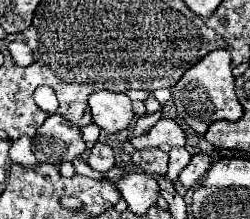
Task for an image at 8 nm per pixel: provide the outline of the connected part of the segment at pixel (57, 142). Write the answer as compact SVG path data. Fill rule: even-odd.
M52 114L32 138L32 152L38 162L60 166L78 158L84 150L80 128L58 114Z

